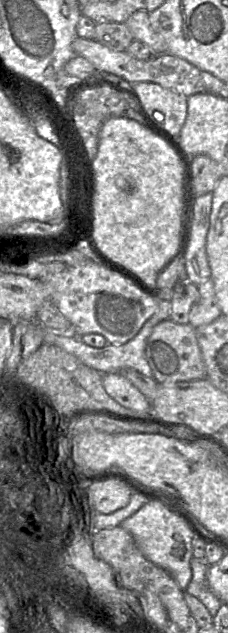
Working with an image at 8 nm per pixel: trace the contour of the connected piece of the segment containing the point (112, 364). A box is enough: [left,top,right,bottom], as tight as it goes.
[43,300,171,378]

